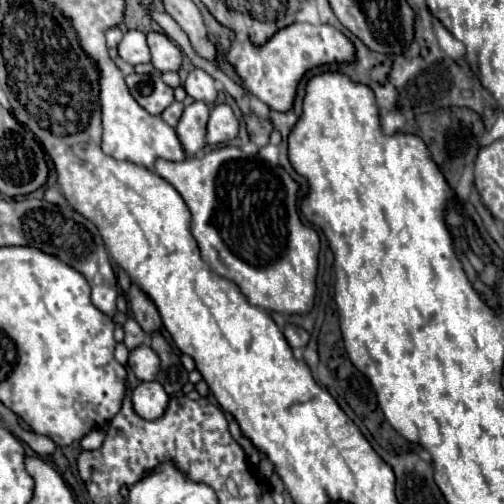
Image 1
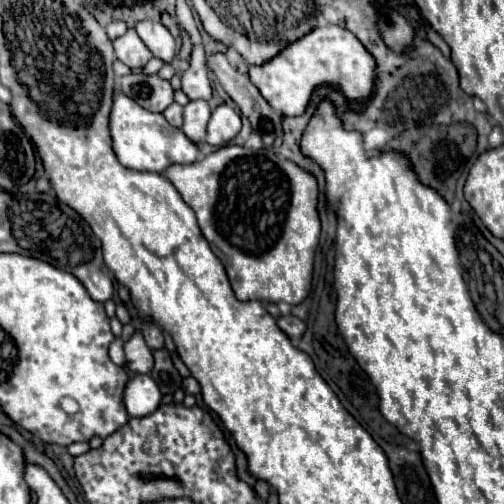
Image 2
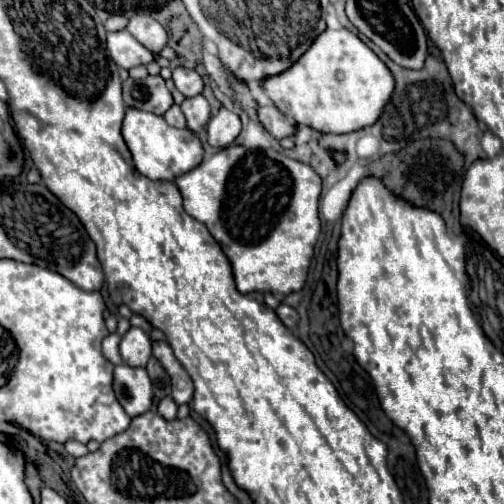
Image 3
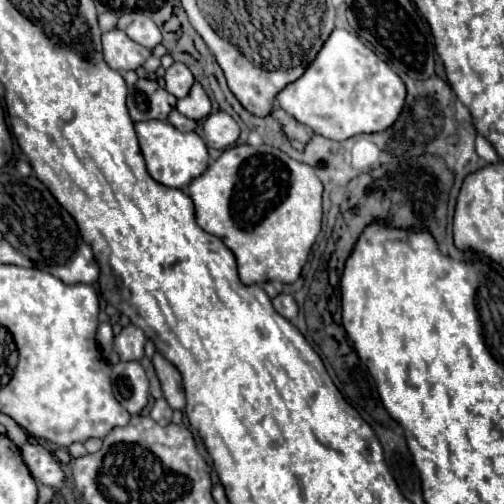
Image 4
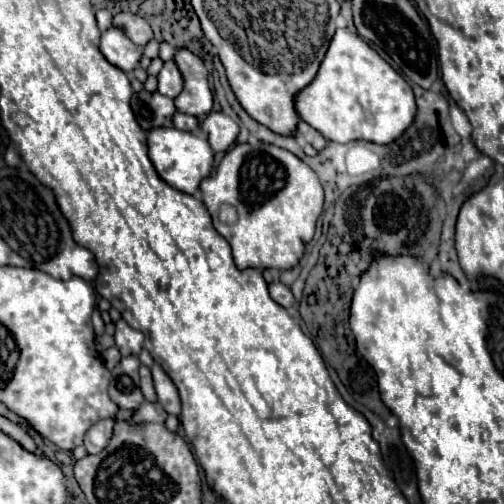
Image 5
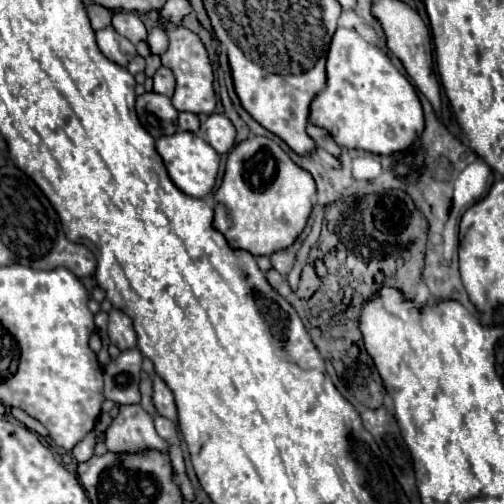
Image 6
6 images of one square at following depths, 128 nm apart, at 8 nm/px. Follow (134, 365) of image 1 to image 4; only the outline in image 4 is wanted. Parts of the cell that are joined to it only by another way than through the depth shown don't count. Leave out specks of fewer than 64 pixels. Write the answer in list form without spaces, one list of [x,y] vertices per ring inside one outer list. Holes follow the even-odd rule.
[[[134,324],[122,328],[122,332],[114,338],[114,350],[118,352],[120,360],[140,360],[144,356],[144,342],[146,336]]]

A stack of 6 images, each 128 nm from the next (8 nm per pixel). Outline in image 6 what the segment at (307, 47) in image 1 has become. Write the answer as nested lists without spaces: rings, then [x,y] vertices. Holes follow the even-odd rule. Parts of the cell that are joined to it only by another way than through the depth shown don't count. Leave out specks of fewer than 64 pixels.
[[[352,28],[336,30],[328,50],[328,82],[316,100],[312,100],[310,122],[328,130],[342,148],[390,156],[406,150],[420,138],[424,114],[414,86],[370,39],[374,34],[358,36]]]

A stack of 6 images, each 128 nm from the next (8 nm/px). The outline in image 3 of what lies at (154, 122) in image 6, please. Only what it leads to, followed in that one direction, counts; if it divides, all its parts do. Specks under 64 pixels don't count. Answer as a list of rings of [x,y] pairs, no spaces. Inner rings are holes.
[[[146,76],[146,78],[128,78],[122,84],[124,90],[124,104],[128,108],[144,110],[162,116],[172,104],[174,98],[166,88],[160,76]]]

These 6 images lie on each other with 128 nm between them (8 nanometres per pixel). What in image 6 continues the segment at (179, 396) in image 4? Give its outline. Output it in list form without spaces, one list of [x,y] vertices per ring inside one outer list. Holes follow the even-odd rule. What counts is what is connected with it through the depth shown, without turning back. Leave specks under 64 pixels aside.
[[[158,376],[154,378],[154,396],[152,396],[152,400],[154,400],[154,406],[156,406],[160,416],[176,422],[176,404],[174,404],[172,390]]]

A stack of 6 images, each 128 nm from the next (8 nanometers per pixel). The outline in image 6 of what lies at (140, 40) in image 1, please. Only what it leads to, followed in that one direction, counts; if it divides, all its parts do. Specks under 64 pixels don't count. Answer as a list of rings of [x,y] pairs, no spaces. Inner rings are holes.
[[[112,26],[104,28],[104,30],[98,30],[96,32],[96,42],[98,42],[98,48],[100,52],[120,64],[120,66],[126,66],[134,56],[136,56],[136,48],[130,40],[126,40],[124,36],[120,36]]]

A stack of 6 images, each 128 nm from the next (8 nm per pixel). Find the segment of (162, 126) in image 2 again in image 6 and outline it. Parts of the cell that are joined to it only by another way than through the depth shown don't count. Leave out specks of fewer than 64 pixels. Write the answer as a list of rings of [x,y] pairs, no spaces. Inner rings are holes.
[[[178,130],[176,136],[162,136],[158,142],[156,142],[156,150],[160,152],[164,164],[166,164],[166,170],[172,178],[172,182],[188,196],[194,196],[194,198],[204,198],[212,192],[214,184],[216,184],[216,178],[218,178],[218,168],[220,168],[220,156],[218,152],[208,144],[204,142],[200,136],[192,134],[192,132],[182,132]]]

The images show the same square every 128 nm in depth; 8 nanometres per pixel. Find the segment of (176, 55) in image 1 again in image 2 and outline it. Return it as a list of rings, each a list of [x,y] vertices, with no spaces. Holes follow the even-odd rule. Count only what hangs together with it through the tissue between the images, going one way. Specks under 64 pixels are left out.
[[[142,20],[136,26],[136,32],[140,36],[140,40],[148,46],[148,50],[156,56],[162,58],[164,62],[172,62],[172,58],[176,56],[176,48],[174,48],[174,38],[168,32],[168,28],[160,22],[152,22],[152,20]]]

